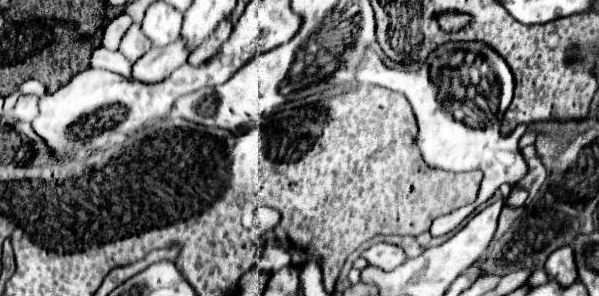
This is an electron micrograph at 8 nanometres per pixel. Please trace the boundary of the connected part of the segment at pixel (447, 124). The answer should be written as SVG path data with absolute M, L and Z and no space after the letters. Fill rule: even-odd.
M484 42L442 44L438 50L434 50L428 56L428 62L424 66L428 66L428 68L420 68L418 72L388 68L372 48L366 48L364 58L356 72L356 80L362 84L376 84L376 86L390 88L408 98L408 102L412 104L416 122L418 122L416 146L418 146L424 162L430 168L452 170L452 172L466 172L466 170L476 170L476 168L482 170L484 174L482 193L478 193L476 200L468 206L458 208L454 214L440 216L432 222L430 234L442 236L442 234L458 228L462 224L462 220L474 212L474 208L478 208L486 200L490 200L490 196L500 188L500 184L508 182L514 186L526 174L528 166L518 148L518 138L520 138L524 126L514 130L514 134L510 134L510 136L500 134L502 112L508 108L508 104L512 100L514 76L512 76L510 66L506 64L506 60L488 44L484 44ZM466 62L472 62L472 64L476 62L476 64L474 64L474 68L462 66ZM482 64L486 66L488 72L476 68Z

